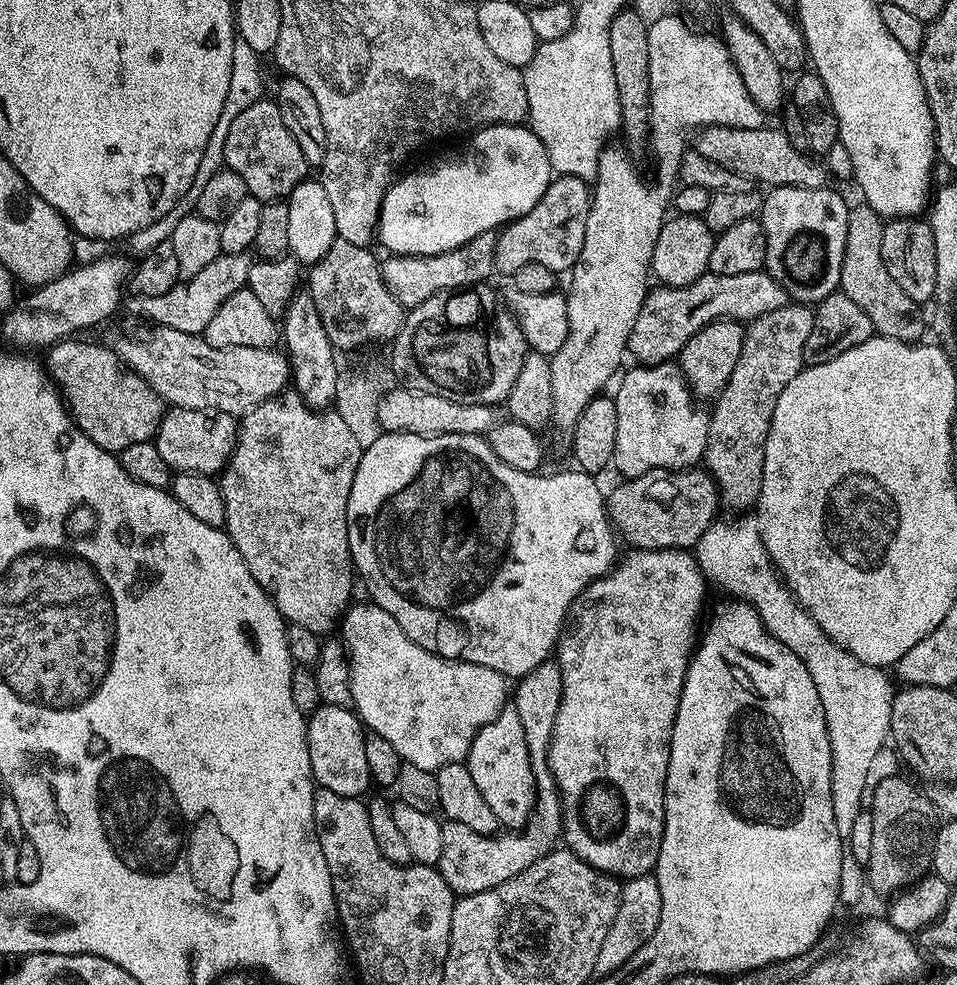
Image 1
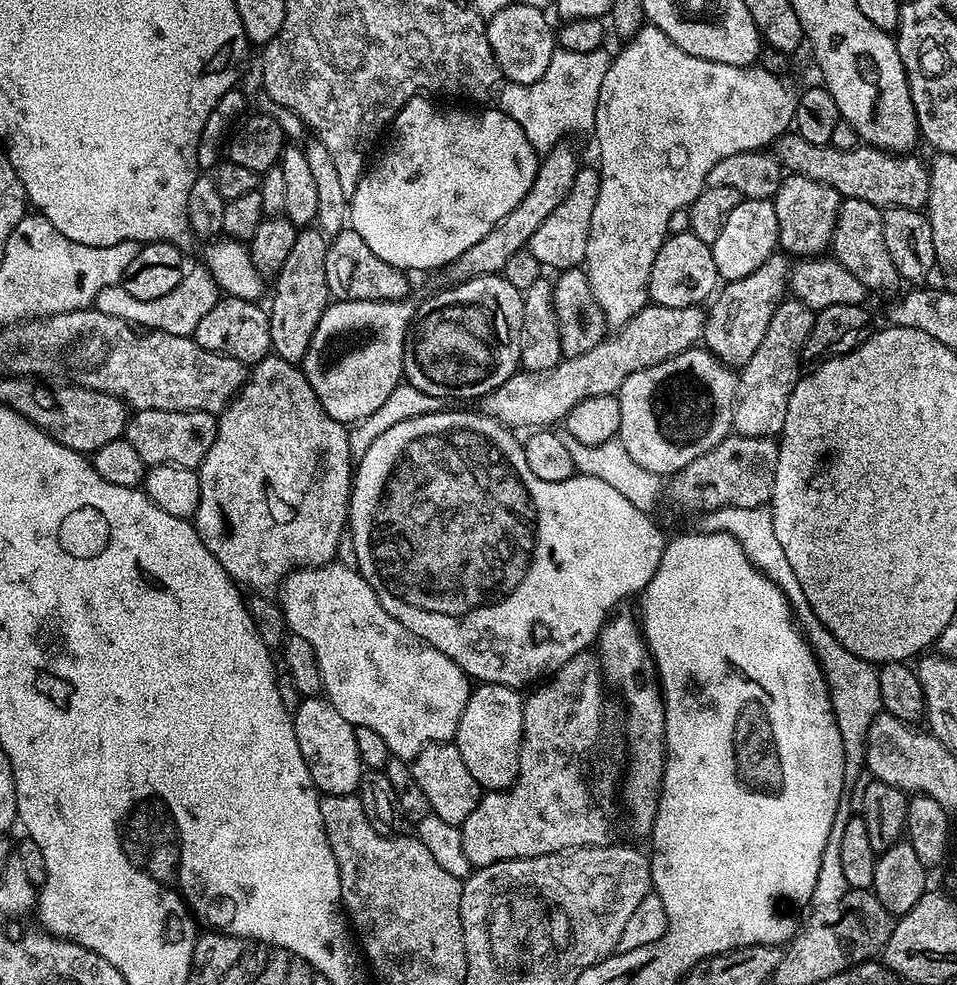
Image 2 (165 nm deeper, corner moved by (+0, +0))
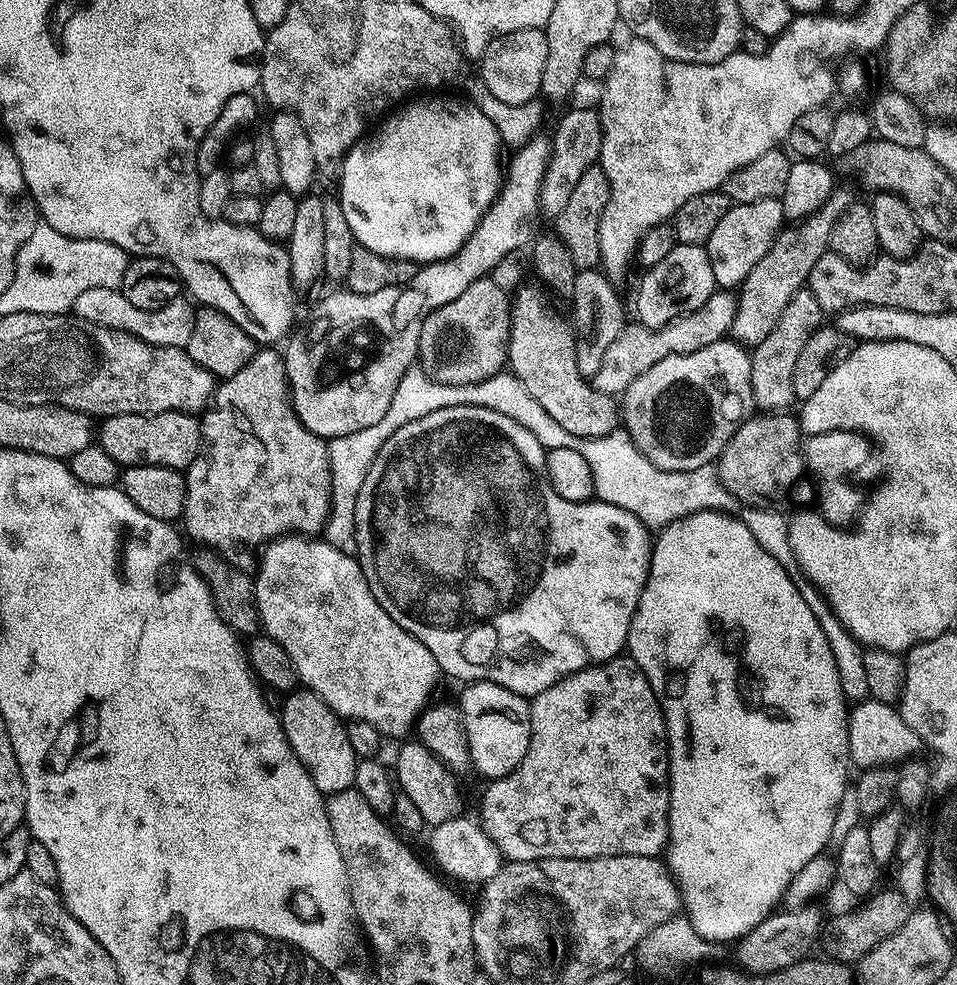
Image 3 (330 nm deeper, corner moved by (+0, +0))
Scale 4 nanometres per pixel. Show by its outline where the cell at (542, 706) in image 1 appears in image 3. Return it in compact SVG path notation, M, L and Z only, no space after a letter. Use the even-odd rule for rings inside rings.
M621 654L612 660L604 661L602 666L589 666L583 668L581 672L570 674L566 678L562 678L554 686L550 686L546 690L542 690L542 694L531 697L530 707L528 709L528 717L532 719L530 722L530 734L532 737L528 739L528 749L526 750L526 758L522 758L522 762L510 774L506 774L502 778L491 781L487 785L488 789L484 792L484 797L480 800L480 816L479 823L482 825L484 832L498 846L501 857L508 862L526 862L527 860L549 860L550 858L578 858L579 860L589 860L590 858L598 858L599 856L621 856L622 854L634 854L635 856L654 856L659 857L661 853L667 849L668 843L668 811L670 810L670 786L668 785L668 727L664 725L664 715L660 709L660 699L654 694L654 690L650 686L650 682L646 678L646 674L642 674L642 670L632 661L631 656Z

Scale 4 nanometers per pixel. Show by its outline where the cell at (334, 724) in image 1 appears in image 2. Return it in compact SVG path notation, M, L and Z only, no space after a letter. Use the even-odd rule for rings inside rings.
M323 695L301 699L299 706L294 709L292 725L294 734L298 738L298 750L302 750L302 758L310 770L310 778L317 792L326 796L353 795L359 789L360 781L366 771L364 765L360 763L355 727L350 722L346 722L346 718L342 718L342 714L338 714L338 710L334 710L332 703Z

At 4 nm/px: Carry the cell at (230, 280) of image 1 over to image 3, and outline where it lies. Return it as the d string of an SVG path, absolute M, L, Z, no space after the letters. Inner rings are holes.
M119 288L85 290L79 296L78 302L74 302L72 312L86 324L97 324L100 328L111 328L114 332L125 332L138 337L146 344L174 346L183 349L188 347L196 317L193 305L184 298L171 300L166 306L162 306L158 310L138 310L138 306L133 306L130 298L126 298Z

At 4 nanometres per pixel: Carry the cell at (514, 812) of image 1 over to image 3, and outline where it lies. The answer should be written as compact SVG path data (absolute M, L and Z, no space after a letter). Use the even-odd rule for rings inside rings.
M477 680L469 683L465 688L468 689L461 694L460 700L458 699L458 707L464 718L464 729L468 739L468 758L471 767L473 769L476 767L485 776L485 781L491 782L513 772L522 762L522 758L526 758L528 739L532 737L530 734L532 719L528 717L530 704L525 697L514 694L506 690L506 686L498 686L489 680Z

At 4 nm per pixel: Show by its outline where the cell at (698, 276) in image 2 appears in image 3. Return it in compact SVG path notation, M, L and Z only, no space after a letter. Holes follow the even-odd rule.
M675 244L670 254L653 268L647 269L636 292L636 316L639 323L648 328L661 328L674 318L698 310L710 294L717 291L714 270L710 270L707 247L698 244Z

